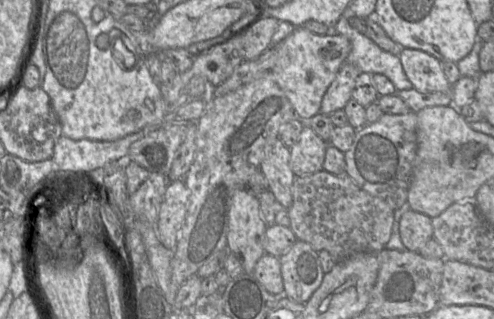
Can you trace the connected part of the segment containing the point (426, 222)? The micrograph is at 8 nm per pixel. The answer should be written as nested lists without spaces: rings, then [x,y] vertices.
[[[406,211],[399,222],[400,238],[407,250],[418,252],[433,238],[432,218],[414,211]]]

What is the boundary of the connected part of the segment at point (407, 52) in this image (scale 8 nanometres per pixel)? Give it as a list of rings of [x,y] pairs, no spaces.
[[[403,48],[399,53],[403,70],[413,88],[421,93],[451,92],[441,61],[417,49]]]

